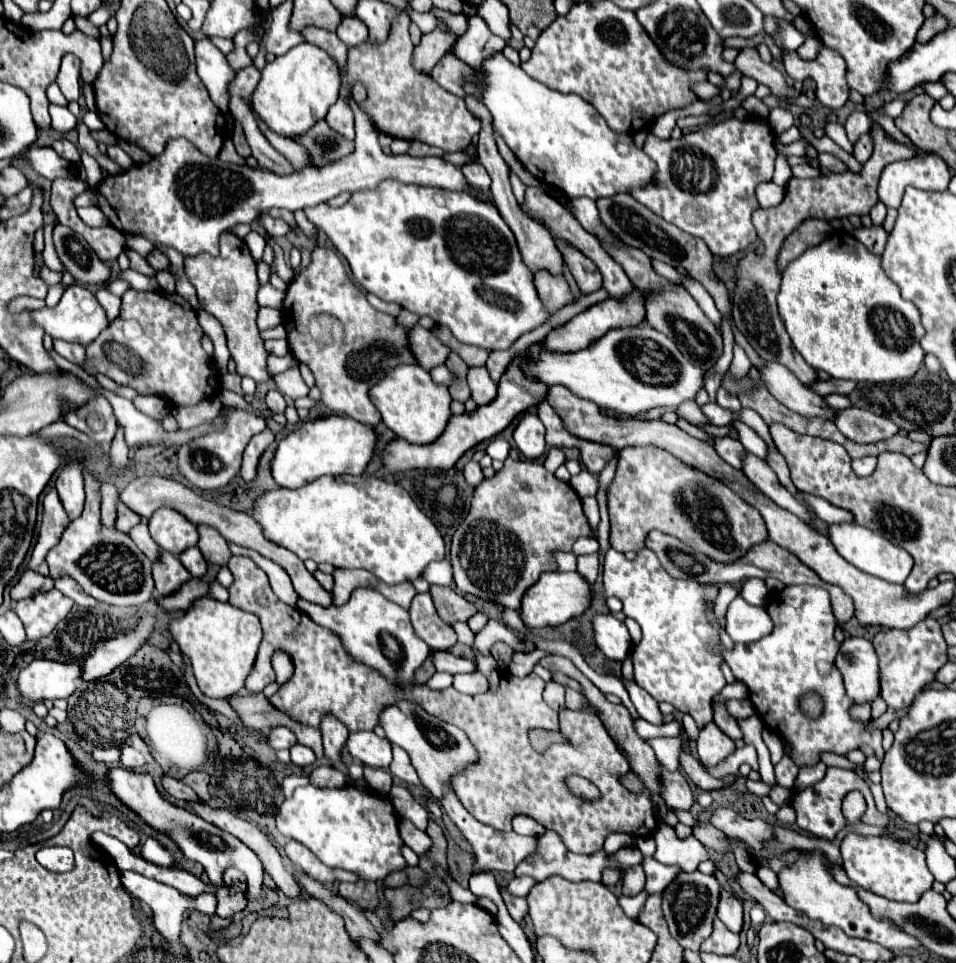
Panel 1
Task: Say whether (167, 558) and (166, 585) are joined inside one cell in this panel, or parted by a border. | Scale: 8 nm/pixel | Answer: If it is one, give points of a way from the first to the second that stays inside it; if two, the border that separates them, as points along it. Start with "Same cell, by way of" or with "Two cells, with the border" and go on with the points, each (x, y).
Same cell, by way of (172, 584)

